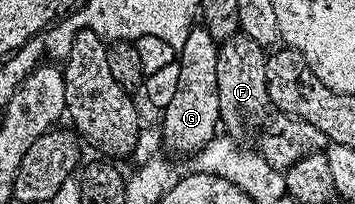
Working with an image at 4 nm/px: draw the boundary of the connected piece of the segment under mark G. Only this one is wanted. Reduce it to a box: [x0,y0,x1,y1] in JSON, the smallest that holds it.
[161,28,220,156]

